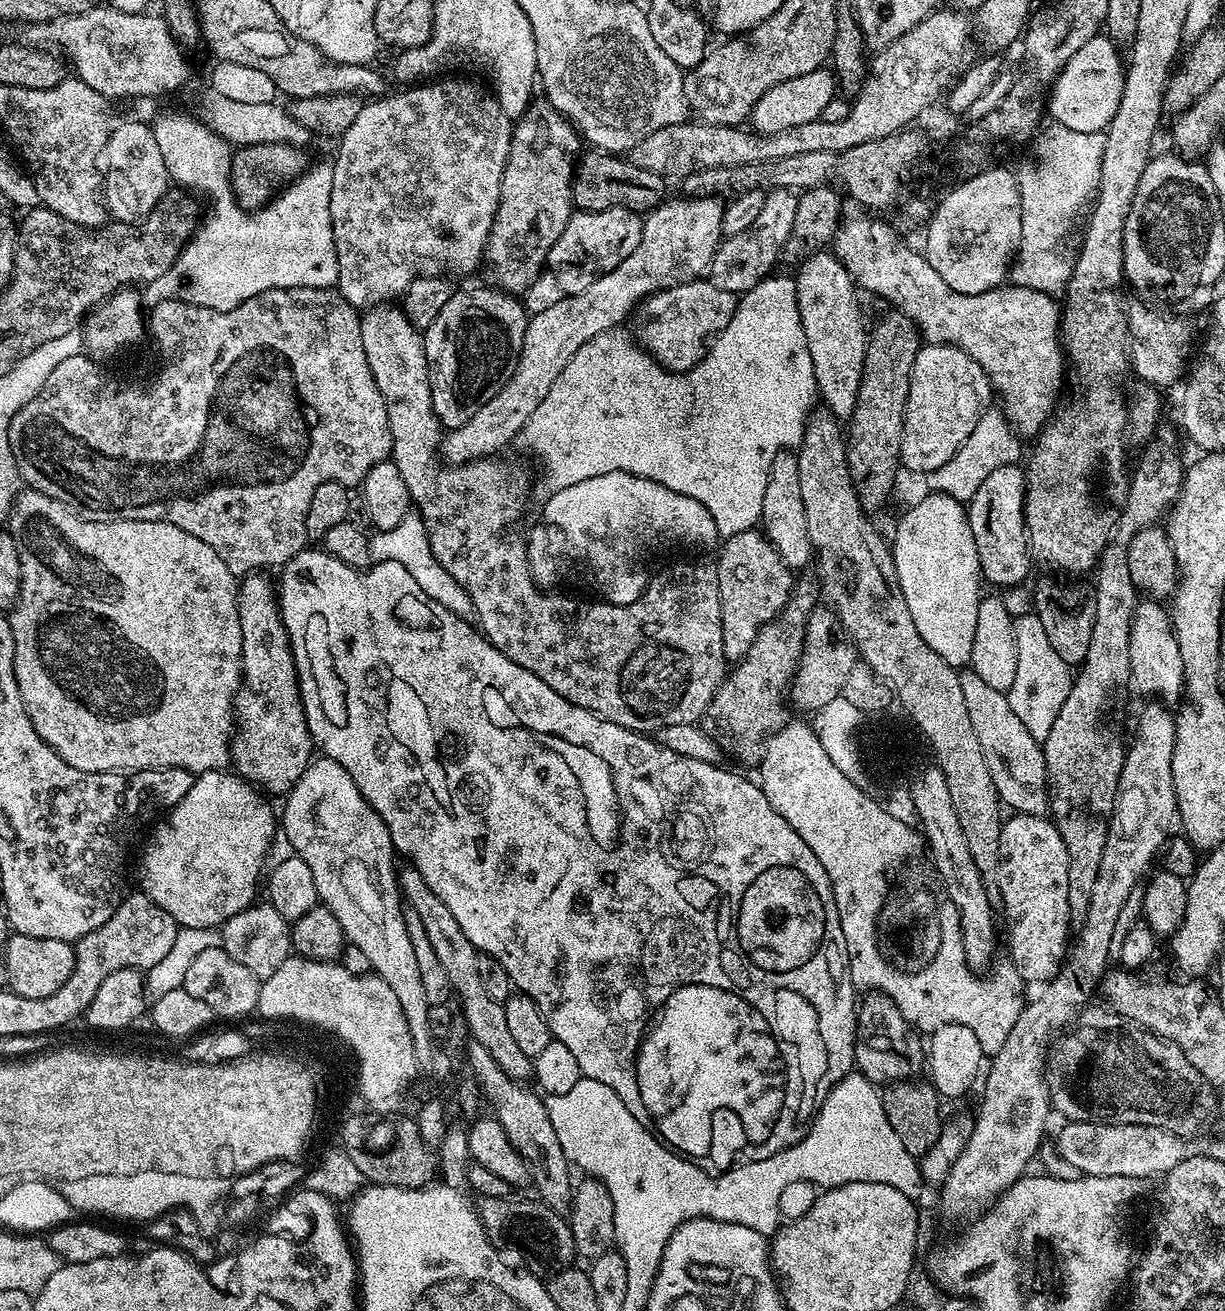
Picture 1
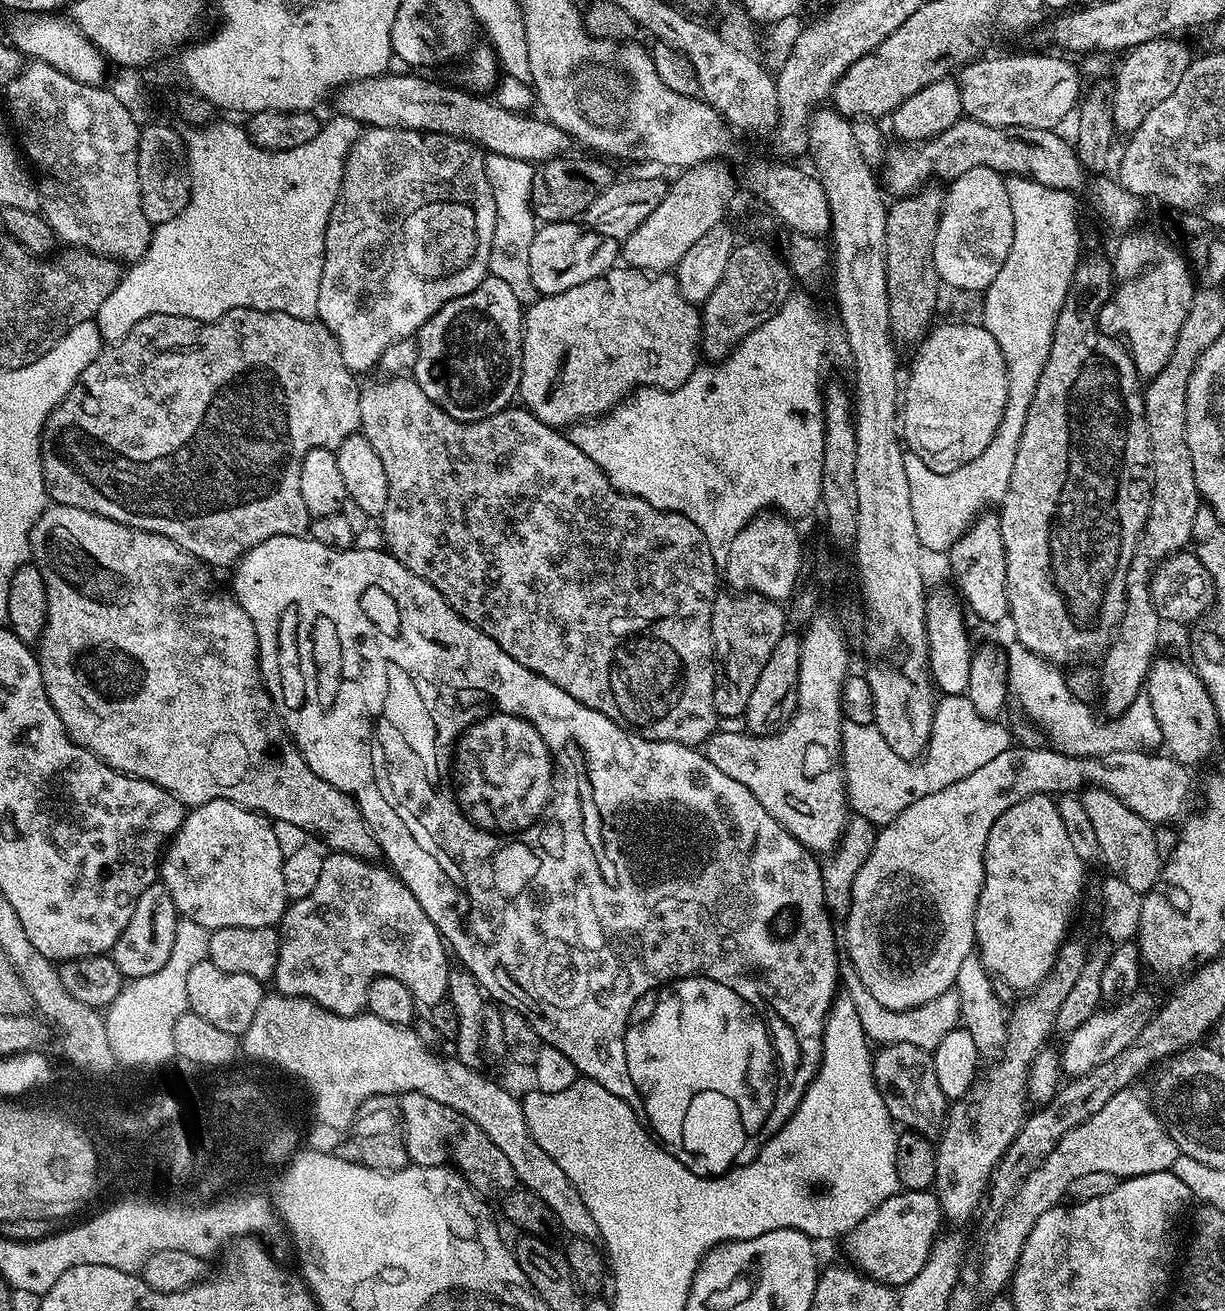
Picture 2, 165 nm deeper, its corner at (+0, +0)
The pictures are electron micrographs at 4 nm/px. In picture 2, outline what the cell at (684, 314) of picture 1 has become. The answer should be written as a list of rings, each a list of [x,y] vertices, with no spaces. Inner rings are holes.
[[[613,266],[598,278],[582,282],[582,286],[570,286],[562,294],[540,296],[523,313],[518,400],[542,423],[557,430],[604,416],[637,388],[674,390],[685,384],[698,367],[702,316],[680,296],[672,274],[649,274]]]

